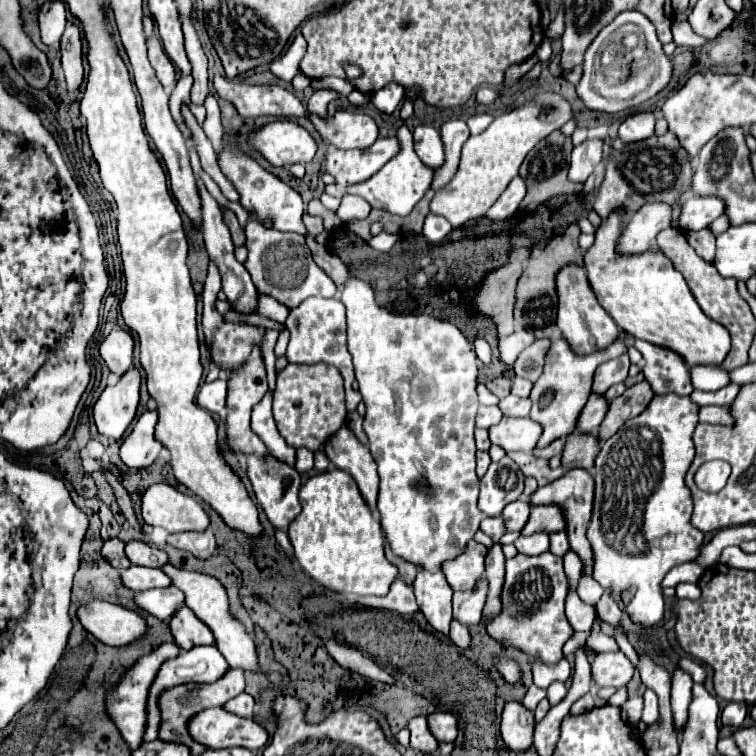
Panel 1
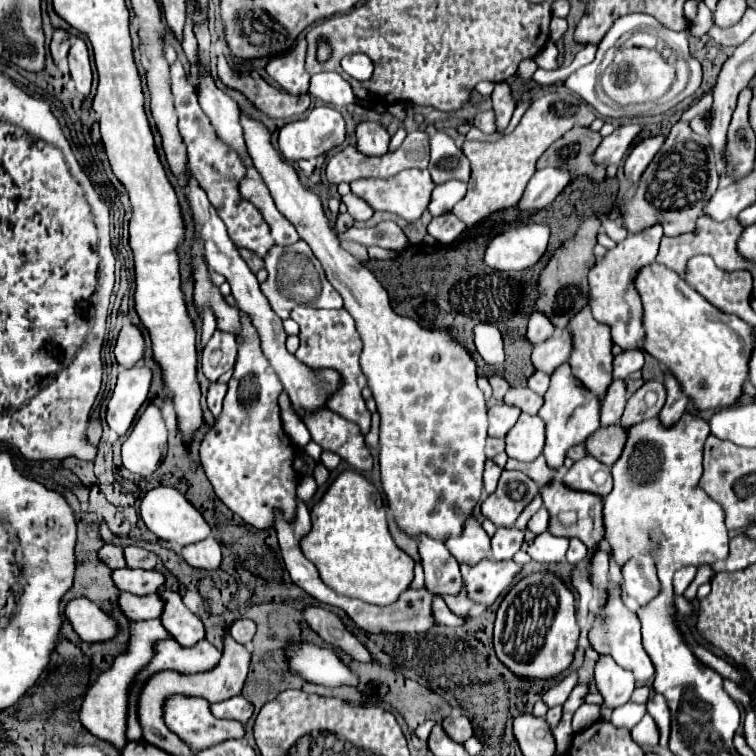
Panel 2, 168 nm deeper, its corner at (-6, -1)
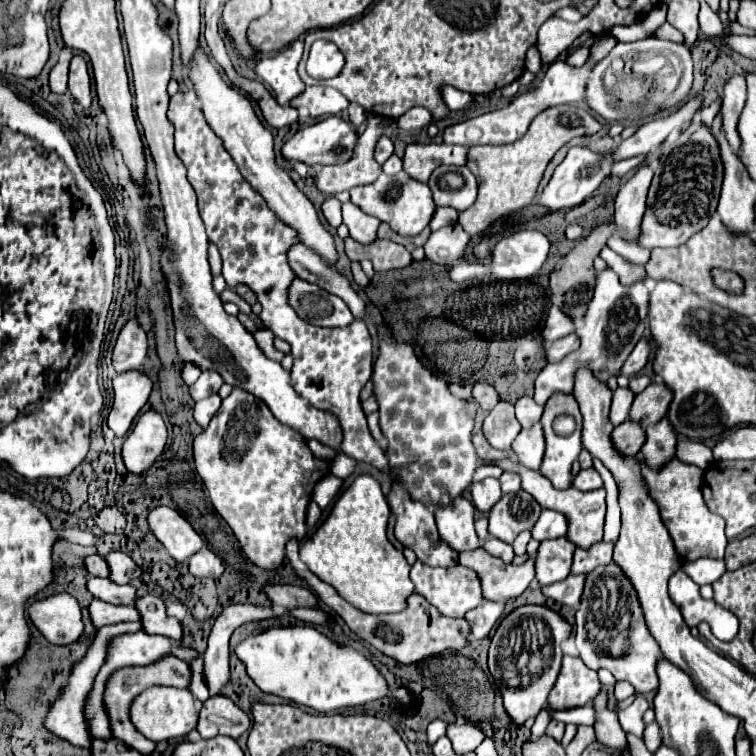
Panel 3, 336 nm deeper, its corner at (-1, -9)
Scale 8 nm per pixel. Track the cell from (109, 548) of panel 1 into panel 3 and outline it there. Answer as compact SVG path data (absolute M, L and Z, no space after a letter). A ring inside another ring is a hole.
M99 554L87 556L87 558L83 560L83 564L85 564L85 568L87 568L87 572L89 572L91 576L99 576L99 578L107 578L107 576L109 576L109 568L107 568L107 564L105 564L105 558L99 556Z

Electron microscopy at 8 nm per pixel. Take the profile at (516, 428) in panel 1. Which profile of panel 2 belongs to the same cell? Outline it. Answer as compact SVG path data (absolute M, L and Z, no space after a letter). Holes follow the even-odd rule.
M520 414L518 422L506 434L506 454L510 458L530 462L542 454L544 422L540 416Z

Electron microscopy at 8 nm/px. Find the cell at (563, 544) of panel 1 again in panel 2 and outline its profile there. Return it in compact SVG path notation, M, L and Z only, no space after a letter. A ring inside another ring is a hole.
M570 538L570 548L568 548L568 552L566 552L566 560L568 560L570 564L578 564L580 560L584 560L584 556L586 556L586 546L584 546L580 540Z

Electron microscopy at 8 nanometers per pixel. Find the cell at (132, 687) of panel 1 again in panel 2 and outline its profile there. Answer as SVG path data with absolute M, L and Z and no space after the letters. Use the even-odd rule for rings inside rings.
M140 620L140 622L132 622L130 624L130 630L132 630L132 638L130 638L128 650L122 652L120 656L116 656L112 668L108 672L104 672L94 682L94 686L86 694L86 700L84 700L82 712L80 712L82 724L94 736L112 742L118 750L122 750L128 744L128 738L126 738L126 720L128 720L128 696L130 696L130 688L132 688L138 672L144 670L152 662L152 658L156 656L156 642L172 638L166 632L166 628L162 626L160 620Z

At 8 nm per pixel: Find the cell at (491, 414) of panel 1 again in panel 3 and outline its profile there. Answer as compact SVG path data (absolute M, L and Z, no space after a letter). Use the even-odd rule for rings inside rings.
M499 402L485 418L483 422L483 432L489 444L497 450L509 450L511 442L517 438L521 432L521 424L515 418L513 404Z

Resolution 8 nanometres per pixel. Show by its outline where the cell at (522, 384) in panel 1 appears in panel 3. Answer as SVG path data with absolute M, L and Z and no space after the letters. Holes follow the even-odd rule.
M611 268L597 272L597 288L585 314L585 326L577 330L577 334L581 336L581 346L577 352L571 352L561 362L551 362L541 370L541 374L535 380L535 396L533 396L535 402L545 406L555 392L573 394L575 374L581 368L589 368L593 376L601 382L607 382L611 376L619 376L627 356L631 354L639 338L645 334L647 302L649 302L649 290L645 288L643 282L633 286L623 286Z

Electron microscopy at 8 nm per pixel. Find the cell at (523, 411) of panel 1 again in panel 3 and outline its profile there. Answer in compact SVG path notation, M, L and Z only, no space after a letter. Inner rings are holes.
M523 396L515 402L515 414L517 414L517 420L521 422L523 428L531 428L533 424L537 424L541 420L543 406L539 406L533 398Z

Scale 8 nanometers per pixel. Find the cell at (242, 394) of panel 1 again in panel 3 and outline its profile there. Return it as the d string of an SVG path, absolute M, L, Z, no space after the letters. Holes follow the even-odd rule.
M233 388L231 396L221 402L217 416L213 416L209 426L195 438L193 454L197 474L209 490L209 498L215 510L233 530L247 560L263 570L281 568L285 560L285 544L291 538L297 538L301 542L309 532L305 516L311 502L313 486L329 474L331 460L315 458L307 446L305 436L281 424L269 412L263 400L257 400L249 396L249 392L241 392L239 388Z

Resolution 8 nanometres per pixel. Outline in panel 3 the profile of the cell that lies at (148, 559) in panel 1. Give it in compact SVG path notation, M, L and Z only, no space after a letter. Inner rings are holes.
M111 552L105 556L105 560L109 566L109 580L115 584L129 584L141 574L141 568L133 562L133 558L123 552Z

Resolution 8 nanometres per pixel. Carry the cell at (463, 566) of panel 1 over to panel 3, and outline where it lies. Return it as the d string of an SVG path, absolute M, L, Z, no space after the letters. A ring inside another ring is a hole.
M457 496L449 504L437 504L435 520L441 538L451 546L461 550L473 550L481 546L473 528L473 504L471 500Z

